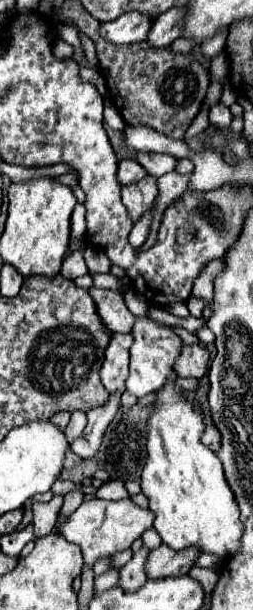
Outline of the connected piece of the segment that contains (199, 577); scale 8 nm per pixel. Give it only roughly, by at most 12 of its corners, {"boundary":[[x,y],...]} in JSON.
{"boundary":[[191,568],[191,578],[211,594],[217,584],[217,568]]}

